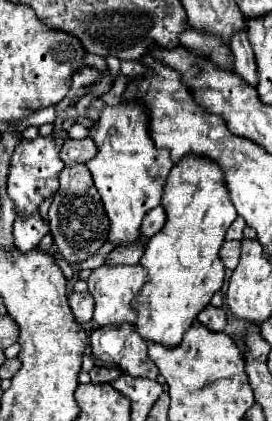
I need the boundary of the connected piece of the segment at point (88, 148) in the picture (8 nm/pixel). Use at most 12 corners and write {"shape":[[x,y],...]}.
{"shape":[[68,138],[60,158],[66,166],[88,162],[96,154],[90,138]]}

